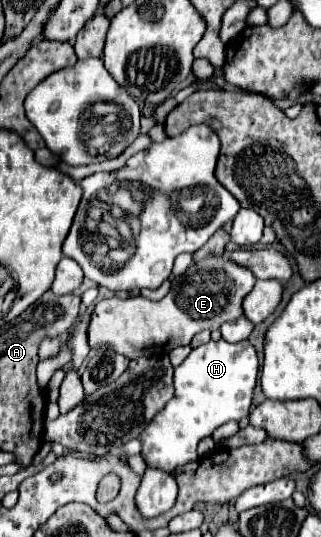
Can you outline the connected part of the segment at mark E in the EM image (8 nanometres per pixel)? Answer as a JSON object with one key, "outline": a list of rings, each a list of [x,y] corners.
{"outline":[[[227,257],[203,259],[193,263],[183,275],[175,277],[169,293],[161,301],[149,301],[141,295],[99,301],[87,327],[89,347],[107,347],[129,359],[137,359],[141,355],[165,355],[179,345],[189,345],[191,337],[199,331],[215,331],[221,323],[241,317],[241,301],[253,285],[253,273],[241,265],[235,265]]]}

